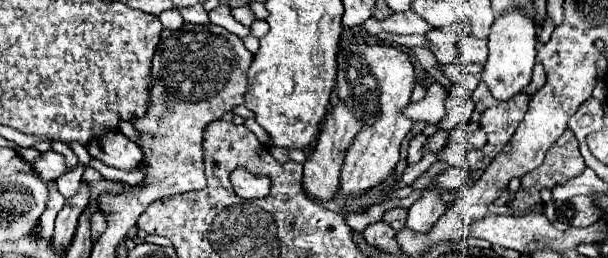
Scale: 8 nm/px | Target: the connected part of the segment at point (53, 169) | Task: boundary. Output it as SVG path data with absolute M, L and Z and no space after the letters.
M49 150L49 152L43 152L41 158L35 162L33 172L35 172L43 182L49 182L49 180L57 180L59 176L67 174L67 172L69 172L69 166L67 166L63 154Z

